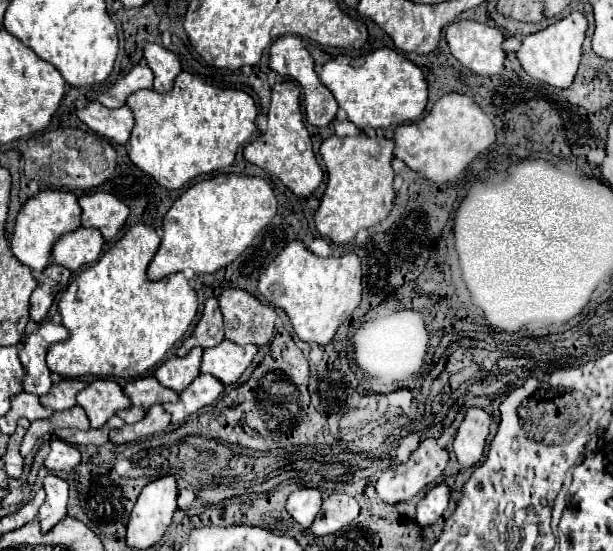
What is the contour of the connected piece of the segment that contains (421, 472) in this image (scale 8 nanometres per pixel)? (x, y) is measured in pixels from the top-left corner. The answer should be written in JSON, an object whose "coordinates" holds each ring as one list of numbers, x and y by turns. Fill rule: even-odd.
{"coordinates":[[426,438,410,460,396,470,386,470,378,482,376,492,382,502,398,504,412,500,430,482,434,482,448,464,448,452,436,444,434,438]]}

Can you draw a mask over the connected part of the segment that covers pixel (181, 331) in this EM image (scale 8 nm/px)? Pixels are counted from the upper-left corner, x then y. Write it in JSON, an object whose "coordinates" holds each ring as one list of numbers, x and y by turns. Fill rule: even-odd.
{"coordinates":[[136,224,122,240,118,240,98,262,80,272,68,288,60,294,58,310,62,314,62,324,70,332,70,340,54,344,48,348,48,368,64,378,80,376,114,376,114,378,140,378,142,374,156,368,176,342,184,338,192,320,198,312,198,296,184,274,166,276,160,282,152,282,146,276,146,268,154,254,158,252,160,236,152,226]]}

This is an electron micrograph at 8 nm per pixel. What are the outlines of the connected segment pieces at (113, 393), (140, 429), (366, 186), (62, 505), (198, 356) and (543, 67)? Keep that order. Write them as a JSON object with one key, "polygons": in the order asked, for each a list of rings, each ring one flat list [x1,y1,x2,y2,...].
{"polygons":[[[94,380,76,396,76,400,88,412,92,428,102,428,118,410,130,408,132,404,114,380]],[[152,406,148,416,144,416,144,420,132,424,132,426,124,426,120,430,112,430,110,432,110,442,114,444,126,444,126,442,134,442,134,440,142,440,148,438,152,434,164,432,170,424,170,416,162,406]],[[334,134,322,142,320,156,328,170,328,186,314,216,316,230,334,244,348,244,356,238,360,228,380,224,394,208,394,142,388,138,370,138,366,134,346,138]],[[48,474,44,478,44,490,46,490,46,502,40,508,40,528,42,532,50,532,60,520,68,516,68,500,70,500,70,486,66,480]],[[192,348,192,352,184,358,172,356,170,360,166,360,158,370,156,370,156,378,160,380,160,384,164,384,166,388,172,388,176,392,182,392,184,388,188,388,192,384,192,380,200,374,200,364,202,364,202,354,204,348]],[[572,12,570,16,562,18,556,24,550,24,548,28,534,32,524,38,520,50,518,50,518,60,522,68,536,80,552,84,556,88,570,88,574,82,574,76,580,66,580,56,582,56,582,42,586,38,588,30,588,20,580,12]]]}

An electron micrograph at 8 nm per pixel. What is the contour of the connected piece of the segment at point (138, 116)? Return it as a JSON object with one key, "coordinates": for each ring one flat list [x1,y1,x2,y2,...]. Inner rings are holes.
{"coordinates":[[182,72,176,78,172,92,160,94,154,90,140,90,128,96,126,104,132,108,136,120,132,136,126,144,128,156,140,170,150,174,162,188,168,190,178,190,202,174,228,168,234,162,238,148,258,132,256,126,258,106,250,94,242,90,210,86,190,72]]}

